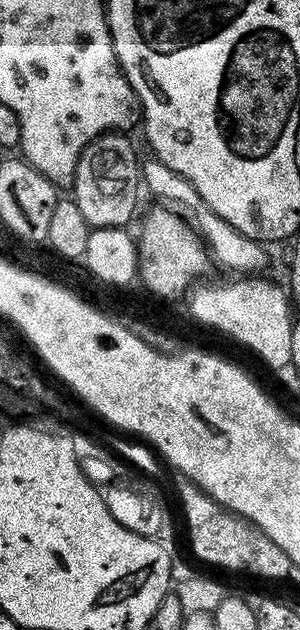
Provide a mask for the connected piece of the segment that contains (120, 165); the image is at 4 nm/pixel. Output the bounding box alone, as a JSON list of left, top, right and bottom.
[70,134,142,229]

